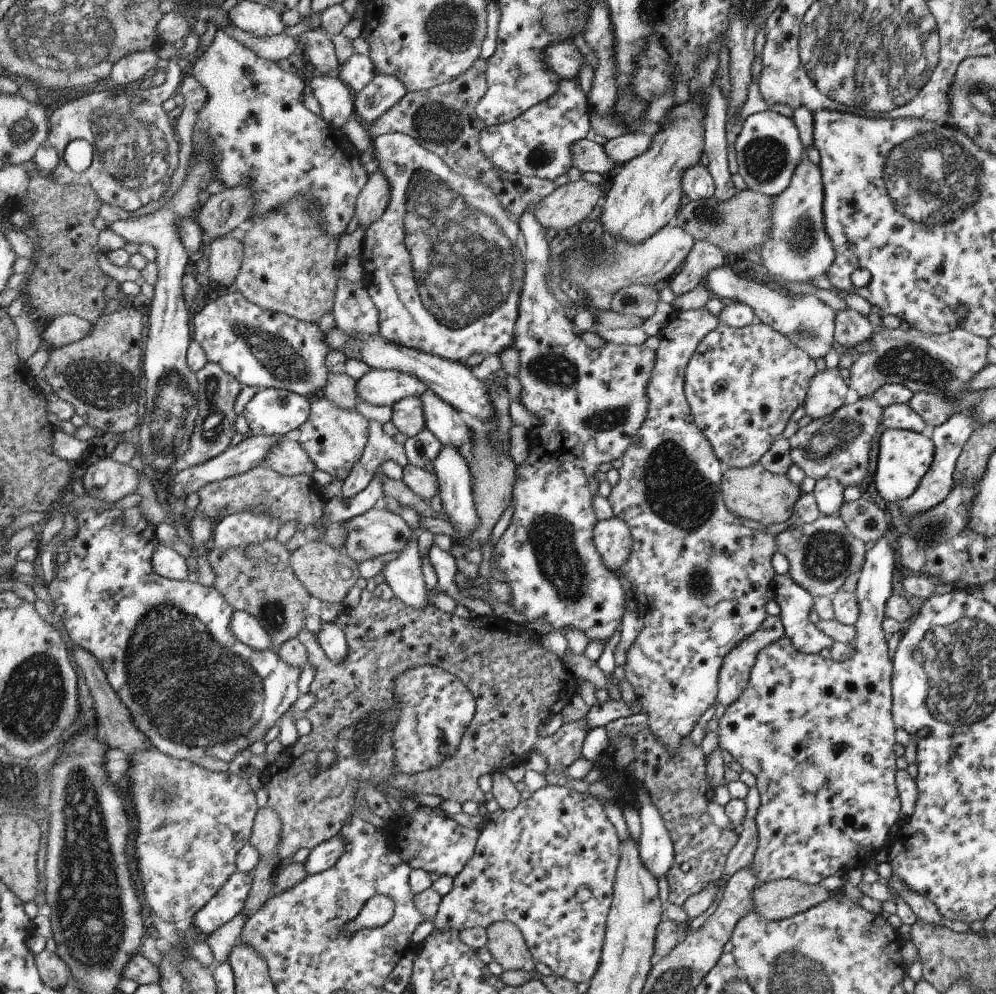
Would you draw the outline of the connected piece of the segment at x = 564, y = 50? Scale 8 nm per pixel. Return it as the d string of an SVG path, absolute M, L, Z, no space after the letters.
M572 40L552 43L545 49L545 63L562 79L578 80L579 70L585 64L585 56Z

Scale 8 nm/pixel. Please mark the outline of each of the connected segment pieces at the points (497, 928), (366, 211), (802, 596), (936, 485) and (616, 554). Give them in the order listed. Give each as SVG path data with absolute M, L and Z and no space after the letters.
M505 920L486 929L488 950L504 971L522 969L530 972L535 968L535 957L516 923Z
M378 170L371 175L371 179L359 195L355 204L355 216L359 226L366 232L367 228L381 219L388 206L390 198L389 182L382 171Z
M787 573L775 574L771 582L774 600L781 608L785 636L792 646L807 655L818 654L826 641L823 632L808 619L814 606L814 597L792 580Z
M970 407L954 413L946 422L935 428L932 434L932 442L935 446L935 455L932 464L928 472L923 476L914 494L901 502L902 514L908 520L916 513L924 512L929 508L935 507L937 504L940 504L940 501L944 500L945 496L948 496L955 482L953 477L955 462L958 460L967 440L970 439L972 431L975 429L975 423L976 417L973 415L973 408Z
M616 516L599 521L594 530L595 547L611 571L618 572L629 559L630 546L634 546L630 531L630 526Z

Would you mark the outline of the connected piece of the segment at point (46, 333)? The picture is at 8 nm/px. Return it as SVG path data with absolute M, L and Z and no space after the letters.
M62 314L54 316L41 333L41 339L50 346L61 347L78 342L92 328L93 323L76 315Z

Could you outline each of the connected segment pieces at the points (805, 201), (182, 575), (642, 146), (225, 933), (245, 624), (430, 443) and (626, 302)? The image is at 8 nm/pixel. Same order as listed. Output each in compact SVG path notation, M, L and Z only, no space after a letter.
M806 107L793 110L793 121L798 127L805 152L796 167L789 187L774 196L771 210L771 239L758 251L762 255L763 266L774 276L785 280L809 282L826 275L835 257L833 244L824 230L823 182L818 165L812 164L807 157L807 148L813 144L813 114Z
M158 544L152 568L156 574L167 579L184 580L190 574L185 559L186 550Z
M626 133L619 137L608 139L603 144L603 151L616 165L622 166L639 154L647 151L651 143L651 136L644 133Z
M240 912L230 922L216 929L209 936L208 945L214 956L215 965L229 962L232 949L241 940L241 932L246 918L248 917Z
M236 611L235 615L231 616L230 629L240 642L247 644L250 648L257 651L273 650L268 633L260 626L258 620L246 611Z
M424 428L418 435L409 437L403 447L410 464L425 468L426 464L439 455L442 445L433 432Z
M646 285L628 286L614 296L611 309L625 315L636 315L645 321L656 312L659 290Z

